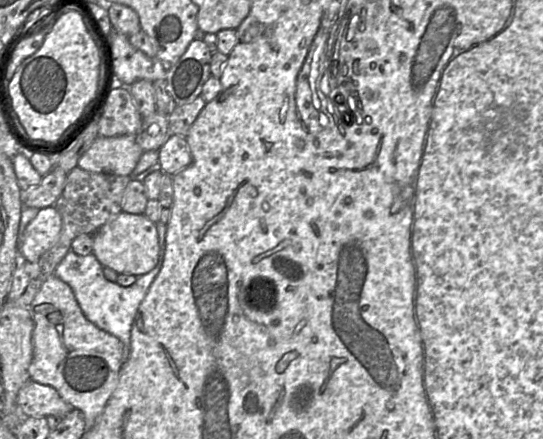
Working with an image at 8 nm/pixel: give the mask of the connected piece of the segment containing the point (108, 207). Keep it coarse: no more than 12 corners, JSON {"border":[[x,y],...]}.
{"border":[[76,166],[54,204],[57,242],[38,260],[54,274],[80,234],[122,211],[131,176]]}

